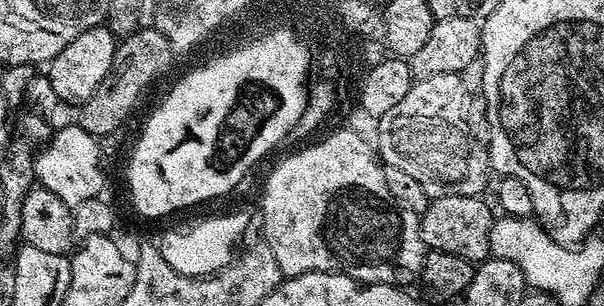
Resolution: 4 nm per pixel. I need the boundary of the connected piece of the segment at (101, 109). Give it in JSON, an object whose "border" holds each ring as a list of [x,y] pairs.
{"border":[[[139,27],[129,37],[117,42],[112,67],[104,75],[104,83],[96,87],[93,95],[77,110],[76,123],[84,131],[98,138],[109,133],[118,133],[121,125],[130,117],[130,112],[138,105],[142,92],[176,60],[174,49],[164,39],[159,29]]]}

